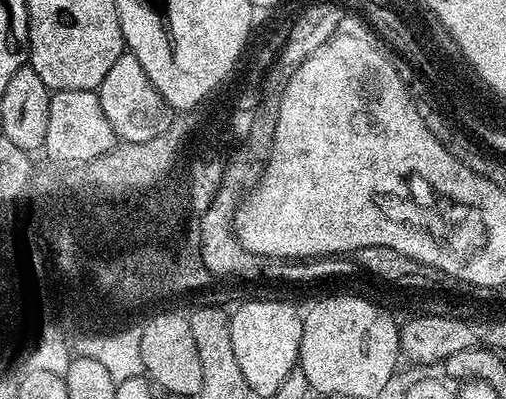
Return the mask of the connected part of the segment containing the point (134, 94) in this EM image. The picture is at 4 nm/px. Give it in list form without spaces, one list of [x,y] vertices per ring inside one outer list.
[[[125,51],[117,63],[113,63],[105,79],[101,79],[97,92],[101,107],[105,110],[105,119],[109,119],[109,127],[113,127],[113,131],[123,140],[140,143],[156,138],[171,121],[167,102],[153,87],[149,75],[145,75],[145,67],[141,67],[141,63],[137,63],[129,51]]]

